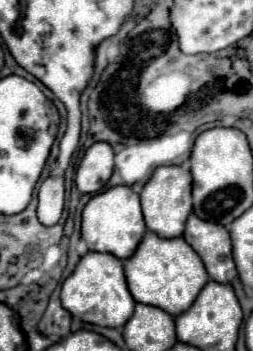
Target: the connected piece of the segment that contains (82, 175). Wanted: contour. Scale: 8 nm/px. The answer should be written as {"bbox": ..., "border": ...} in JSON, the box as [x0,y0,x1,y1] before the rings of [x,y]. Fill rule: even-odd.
{"bbox":[76,143,114,193],"border":[[[94,143],[78,171],[76,171],[76,187],[80,193],[98,193],[112,177],[114,169],[114,151],[108,143]]]}

